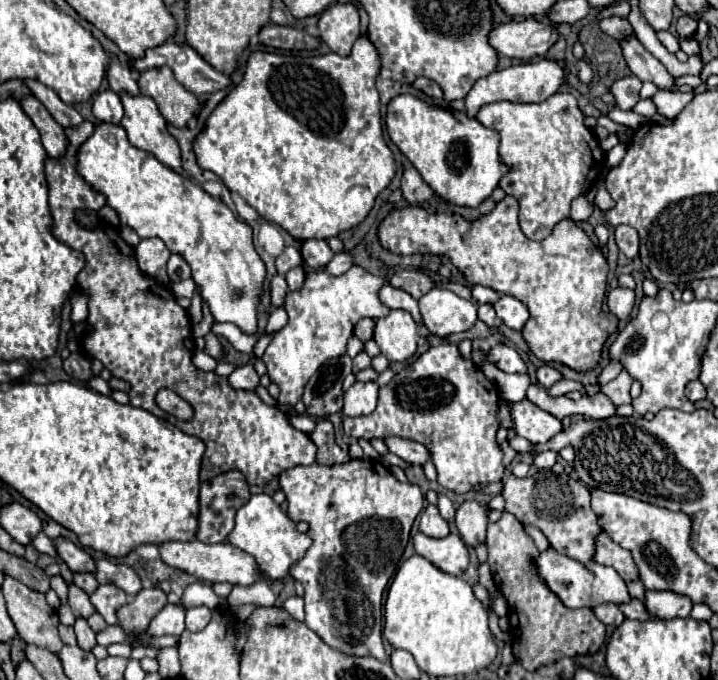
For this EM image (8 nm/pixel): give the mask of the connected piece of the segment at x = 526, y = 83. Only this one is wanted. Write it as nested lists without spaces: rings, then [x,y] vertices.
[[[541,58],[537,62],[525,62],[525,64],[515,64],[503,70],[495,70],[485,78],[479,78],[469,94],[465,96],[465,106],[467,106],[467,116],[475,118],[477,110],[485,104],[499,102],[499,100],[511,100],[511,102],[543,102],[551,94],[559,90],[559,86],[565,80],[565,70],[559,62]]]

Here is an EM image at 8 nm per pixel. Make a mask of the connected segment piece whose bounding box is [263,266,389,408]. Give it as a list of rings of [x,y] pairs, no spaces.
[[[351,266],[341,276],[331,276],[321,268],[307,272],[299,290],[287,292],[283,308],[289,314],[289,322],[275,334],[263,354],[269,378],[279,386],[279,404],[293,408],[299,402],[311,374],[315,374],[327,358],[345,354],[345,344],[359,318],[369,316],[377,320],[389,314],[389,308],[385,308],[377,298],[383,284],[383,278],[365,272],[361,266]]]

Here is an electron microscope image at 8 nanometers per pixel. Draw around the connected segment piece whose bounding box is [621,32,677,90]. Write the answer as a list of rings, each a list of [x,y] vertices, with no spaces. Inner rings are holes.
[[[631,32],[625,40],[621,40],[621,48],[623,48],[623,56],[625,56],[631,72],[641,82],[651,80],[659,88],[669,88],[669,90],[677,88],[673,84],[673,76],[667,72],[667,68],[649,50],[645,50],[645,46],[637,40],[635,32]]]

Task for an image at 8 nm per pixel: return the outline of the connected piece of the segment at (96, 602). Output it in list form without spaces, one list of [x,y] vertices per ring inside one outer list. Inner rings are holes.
[[[101,584],[89,598],[95,610],[105,618],[107,624],[117,624],[115,610],[123,606],[123,602],[127,602],[127,594],[123,590],[115,588],[113,584]]]

